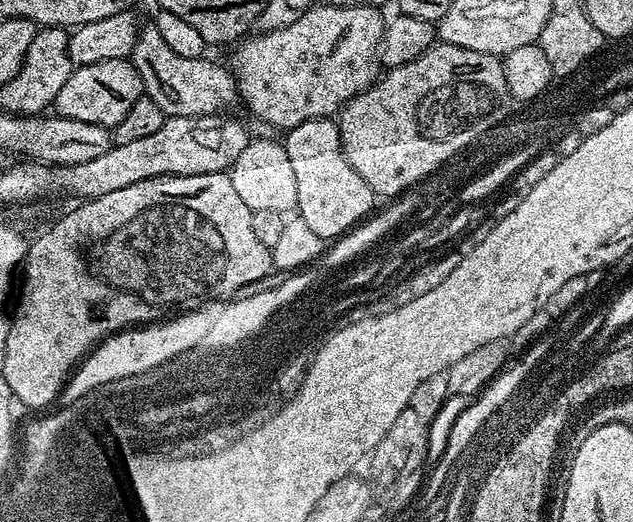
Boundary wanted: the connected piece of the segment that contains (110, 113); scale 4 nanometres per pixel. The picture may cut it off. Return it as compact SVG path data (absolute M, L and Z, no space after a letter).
M130 59L106 60L78 65L65 86L61 86L61 94L57 94L53 108L58 115L90 124L102 124L111 130L123 121L125 114L129 114L129 106L133 106L133 102L143 95L143 79Z

